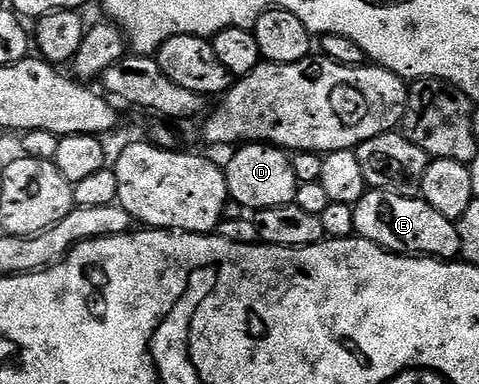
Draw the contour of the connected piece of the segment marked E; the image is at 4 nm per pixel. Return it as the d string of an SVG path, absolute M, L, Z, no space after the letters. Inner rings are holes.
M371 189L361 197L359 203L354 204L354 209L355 235L384 247L386 251L394 251L397 255L408 257L430 257L444 261L455 261L460 258L461 237L458 226L449 217L441 217L441 213L437 213L437 209L433 209L433 205L426 203L422 197L408 197Z

